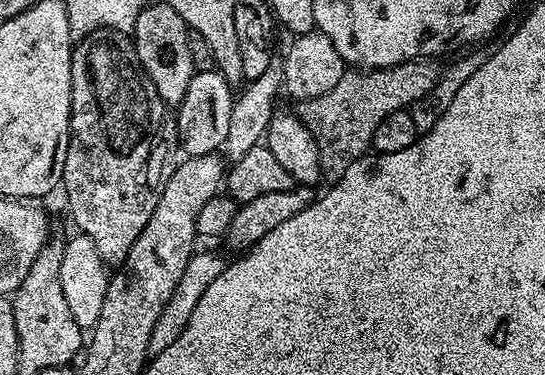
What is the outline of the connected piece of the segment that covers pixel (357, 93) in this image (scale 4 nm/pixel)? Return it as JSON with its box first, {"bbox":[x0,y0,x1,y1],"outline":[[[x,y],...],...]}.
{"bbox":[295,59,441,182],"outline":[[[421,59],[391,65],[389,69],[346,71],[326,95],[295,102],[296,117],[314,135],[314,143],[318,143],[320,171],[325,182],[346,175],[346,167],[373,148],[374,131],[388,115],[407,110],[432,90],[441,75],[436,65],[435,60]]]}

